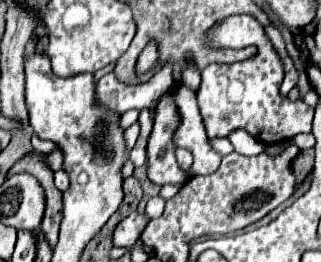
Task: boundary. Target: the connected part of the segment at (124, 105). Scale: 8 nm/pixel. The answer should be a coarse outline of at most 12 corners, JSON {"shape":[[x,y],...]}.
{"shape":[[173,64],[149,82],[129,86],[109,72],[97,82],[97,100],[121,114],[155,108],[175,88]]}

